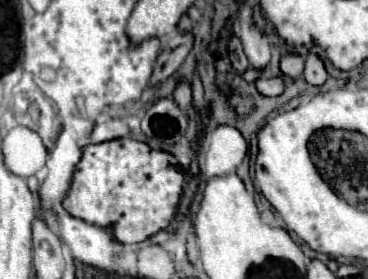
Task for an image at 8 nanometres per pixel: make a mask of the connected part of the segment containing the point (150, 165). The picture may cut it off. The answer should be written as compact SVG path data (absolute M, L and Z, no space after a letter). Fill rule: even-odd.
M118 138L82 148L82 160L74 170L62 206L68 214L88 224L112 228L118 244L138 244L168 228L176 214L182 184L184 168L172 154L152 150L148 144L132 138Z

